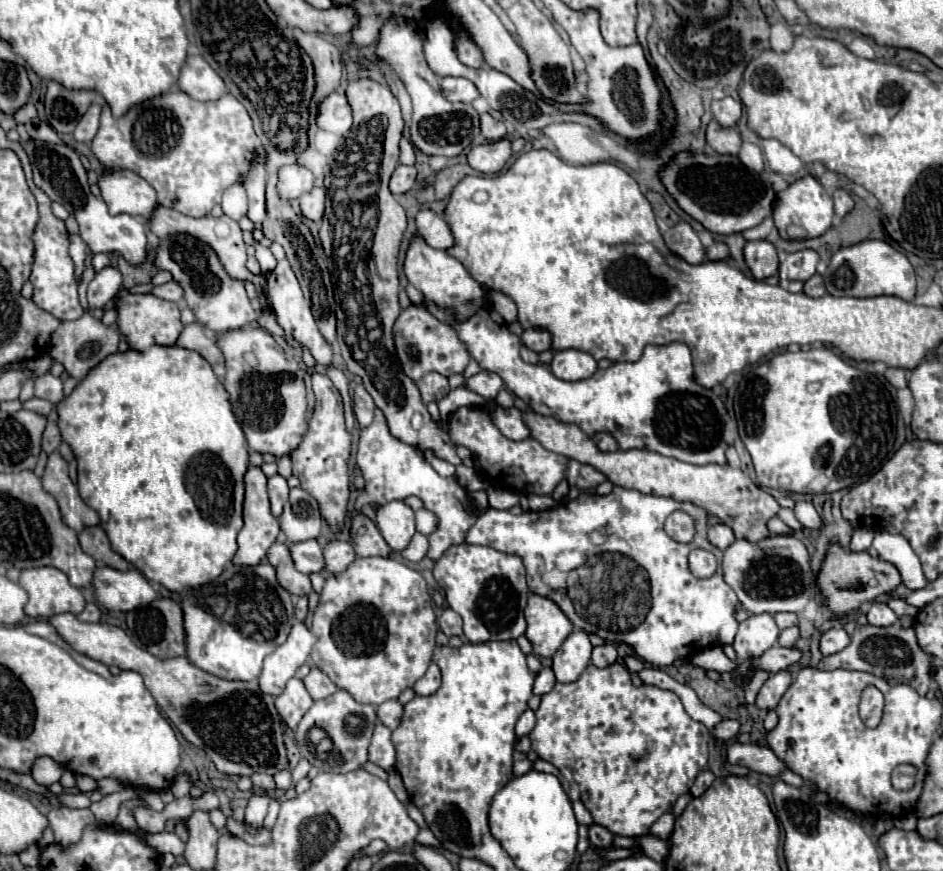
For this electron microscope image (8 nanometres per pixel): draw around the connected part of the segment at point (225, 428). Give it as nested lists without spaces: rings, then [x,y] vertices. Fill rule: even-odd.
[[[153,345],[149,351],[139,353],[135,349],[129,349],[125,353],[113,353],[111,357],[105,357],[87,377],[83,377],[77,387],[57,405],[57,425],[61,431],[63,441],[71,447],[75,459],[77,459],[77,487],[81,499],[93,507],[101,517],[101,527],[105,529],[111,547],[125,557],[135,569],[139,569],[147,581],[159,583],[165,589],[173,593],[183,593],[187,589],[195,589],[199,585],[207,585],[223,573],[225,563],[229,563],[237,551],[237,533],[243,527],[243,495],[245,485],[243,477],[249,469],[249,451],[247,441],[241,425],[235,419],[231,401],[227,397],[225,387],[215,377],[211,365],[199,357],[199,353],[191,353],[189,349],[179,349],[177,345]]]

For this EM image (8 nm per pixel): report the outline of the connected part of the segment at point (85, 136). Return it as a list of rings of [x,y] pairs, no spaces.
[[[99,103],[91,105],[91,109],[83,115],[83,119],[79,121],[79,125],[77,125],[75,133],[73,133],[77,141],[87,143],[87,145],[93,141],[97,129],[99,129],[99,115],[101,115],[101,105]]]

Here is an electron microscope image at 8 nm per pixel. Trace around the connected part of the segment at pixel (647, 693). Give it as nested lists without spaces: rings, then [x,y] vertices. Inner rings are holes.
[[[615,663],[615,665],[609,665],[609,667],[595,667],[595,665],[587,665],[587,669],[581,673],[581,677],[573,683],[567,683],[567,685],[561,685],[561,683],[555,683],[555,687],[545,693],[541,697],[541,705],[535,713],[537,717],[537,725],[535,729],[531,731],[529,739],[531,739],[531,749],[545,761],[549,761],[551,765],[555,765],[561,773],[563,779],[567,779],[565,787],[567,787],[567,793],[571,799],[577,799],[577,795],[581,795],[581,801],[583,805],[589,809],[589,813],[593,815],[593,821],[597,825],[603,825],[605,829],[609,829],[613,835],[625,835],[625,837],[637,837],[637,835],[645,835],[649,833],[651,825],[665,813],[669,813],[675,805],[675,801],[685,795],[689,791],[689,787],[693,785],[697,773],[707,765],[707,749],[709,749],[709,739],[711,739],[711,733],[709,729],[699,723],[699,721],[693,721],[685,709],[683,709],[683,703],[681,699],[673,693],[673,691],[667,691],[667,689],[659,689],[659,687],[653,687],[653,685],[641,685],[641,687],[633,687],[631,679],[629,679],[629,671],[627,667]]]

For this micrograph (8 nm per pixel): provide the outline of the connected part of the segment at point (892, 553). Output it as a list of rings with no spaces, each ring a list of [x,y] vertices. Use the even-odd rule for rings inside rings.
[[[877,531],[869,553],[873,557],[879,557],[879,559],[893,563],[899,569],[899,573],[903,577],[903,585],[907,589],[915,591],[915,589],[923,589],[927,585],[919,557],[913,553],[909,541],[903,535]]]

